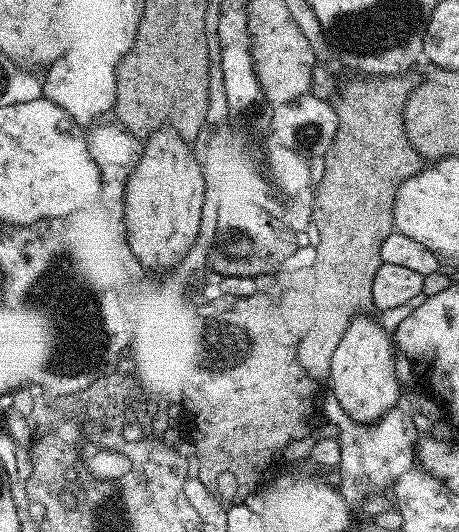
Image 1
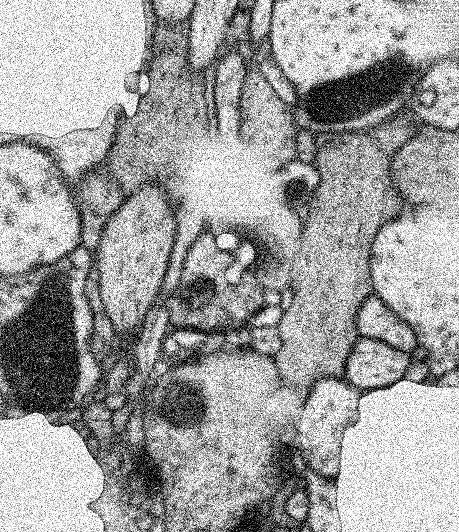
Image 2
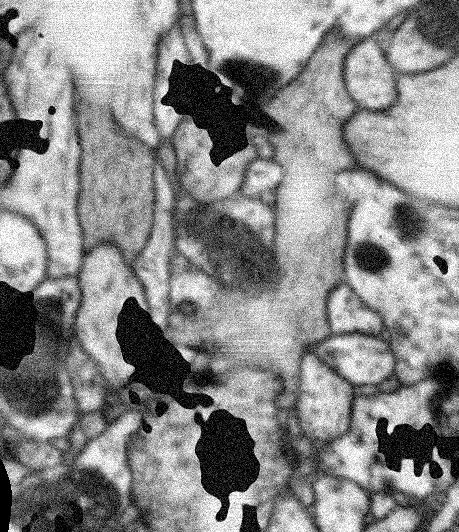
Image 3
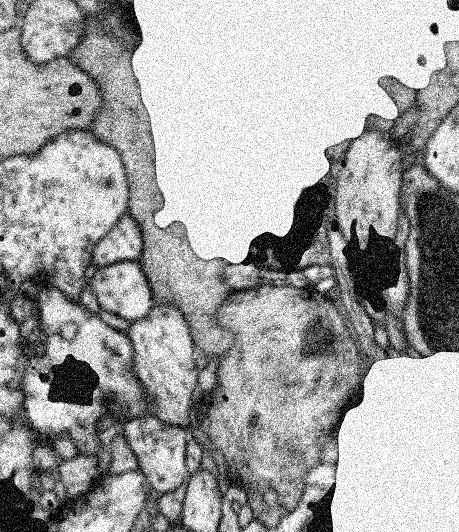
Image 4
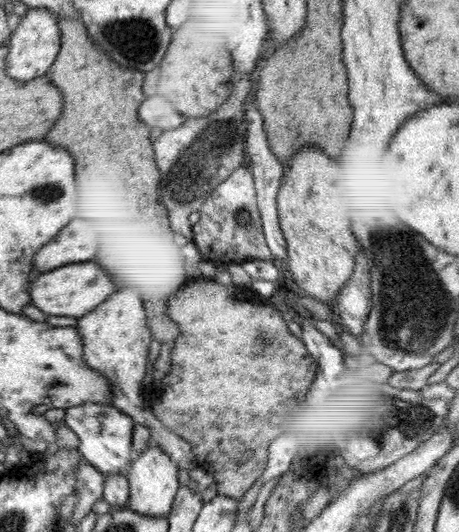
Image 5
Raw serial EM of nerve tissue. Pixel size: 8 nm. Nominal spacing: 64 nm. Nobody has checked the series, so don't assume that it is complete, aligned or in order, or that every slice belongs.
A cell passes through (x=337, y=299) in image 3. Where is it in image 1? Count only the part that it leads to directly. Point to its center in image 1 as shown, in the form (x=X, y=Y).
(x=398, y=250)

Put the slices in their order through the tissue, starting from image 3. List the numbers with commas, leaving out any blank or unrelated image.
3, 5, 4, 2, 1

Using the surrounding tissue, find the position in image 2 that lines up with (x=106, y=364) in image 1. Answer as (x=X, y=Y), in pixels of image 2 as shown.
(x=74, y=408)

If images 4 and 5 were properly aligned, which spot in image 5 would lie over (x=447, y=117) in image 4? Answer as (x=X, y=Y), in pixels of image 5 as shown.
(x=388, y=144)

